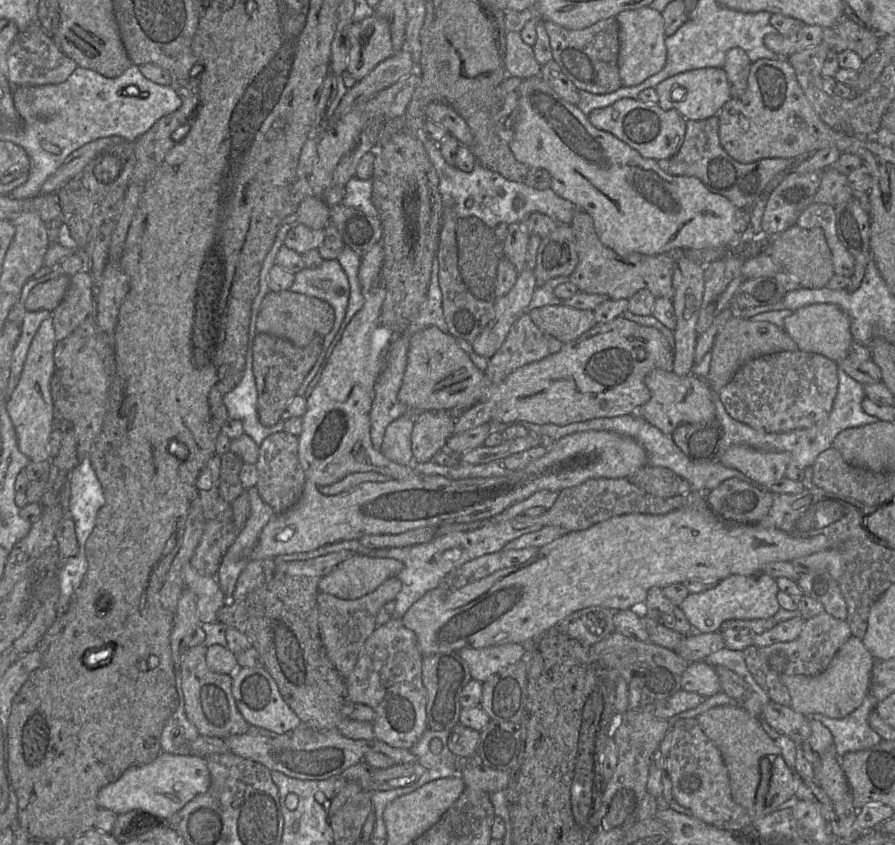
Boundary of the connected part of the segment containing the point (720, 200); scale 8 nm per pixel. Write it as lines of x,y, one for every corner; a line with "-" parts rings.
539,75
522,79
520,84
519,110
514,127
513,139
509,143
509,148
516,160
527,165
530,169
545,169
548,171
551,176
550,188
561,198
573,203
577,209
588,213
593,219
595,231
601,242
620,256
627,256
632,253
660,255
667,254
675,249
728,248
734,244
740,236
735,230
735,221
739,210
729,199
711,192
696,177
674,176
663,171
655,159
642,157
639,152
613,134
594,127
586,114
576,105
560,97

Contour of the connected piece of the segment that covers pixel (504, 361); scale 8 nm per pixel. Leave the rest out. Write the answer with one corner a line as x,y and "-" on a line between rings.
528,313
522,314
512,325
502,346
489,359
484,373
493,385
497,385
516,369
557,353
563,345
540,330

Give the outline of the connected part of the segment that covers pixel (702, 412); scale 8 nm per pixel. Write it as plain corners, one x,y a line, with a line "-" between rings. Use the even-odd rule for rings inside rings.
654,369
645,377
645,384
651,397
637,413
664,434
672,435
681,424
704,423
715,418
712,390
694,375
677,376
672,370

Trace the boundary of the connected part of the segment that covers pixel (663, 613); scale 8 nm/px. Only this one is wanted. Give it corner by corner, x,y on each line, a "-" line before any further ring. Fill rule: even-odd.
651,587
647,592
644,604
637,603
641,608
639,613
648,616
658,623
672,629
682,636
693,632
693,627
679,606
674,605
664,594
662,588

